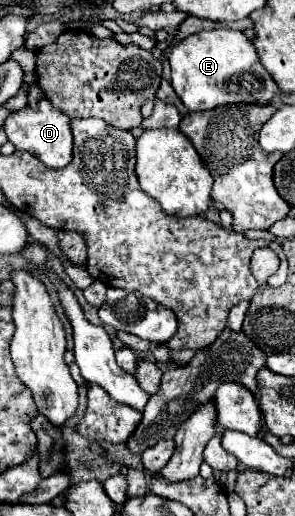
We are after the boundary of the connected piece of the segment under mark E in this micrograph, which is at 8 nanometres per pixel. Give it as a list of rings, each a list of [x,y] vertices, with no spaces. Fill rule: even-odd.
[[[220,28],[192,34],[186,40],[176,42],[168,58],[172,66],[170,84],[190,112],[210,110],[232,102],[268,104],[278,92],[272,76],[264,70],[264,66],[260,66],[250,40],[236,30]]]

